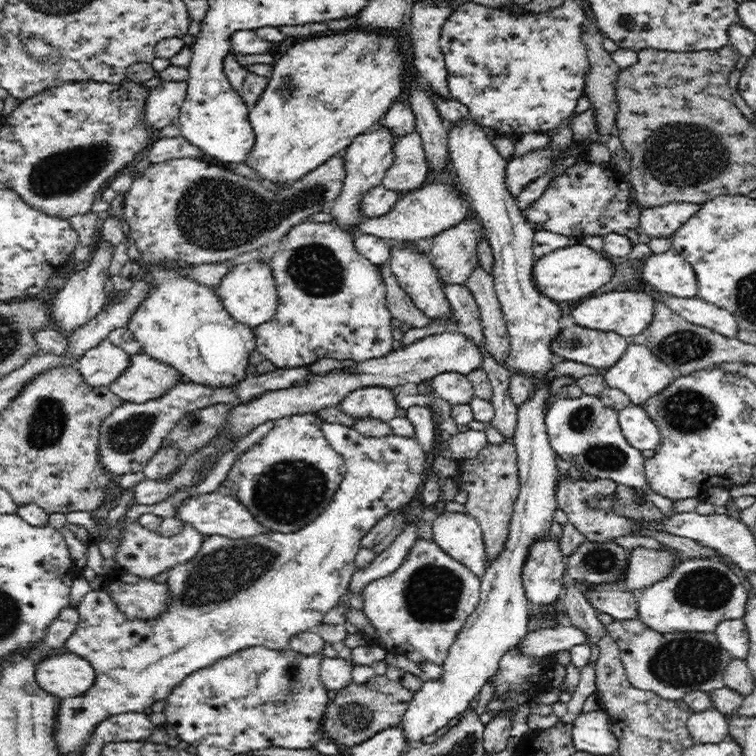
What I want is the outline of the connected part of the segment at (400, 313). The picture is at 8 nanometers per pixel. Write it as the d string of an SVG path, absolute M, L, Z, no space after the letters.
M389 264L378 265L379 272L382 273L384 284L386 285L386 306L392 317L401 320L413 328L424 328L431 320L423 316L422 311L416 307L400 286L398 279L391 271Z

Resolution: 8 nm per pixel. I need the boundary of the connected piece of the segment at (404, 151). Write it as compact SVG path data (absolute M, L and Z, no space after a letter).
M414 130L396 138L393 165L385 172L381 185L400 194L420 189L429 182L430 172L421 136Z

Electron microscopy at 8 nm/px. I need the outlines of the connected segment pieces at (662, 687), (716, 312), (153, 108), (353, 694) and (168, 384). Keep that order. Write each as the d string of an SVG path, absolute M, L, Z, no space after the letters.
M614 620L605 625L616 641L619 657L633 687L656 693L666 700L680 700L689 692L710 692L725 686L724 670L733 659L720 645L715 632L668 633L654 630L641 620Z
M665 295L660 302L664 302L666 306L672 307L682 318L717 331L718 334L732 338L736 337L740 329L738 321L732 313L711 302L706 302L698 296L680 298Z
M162 81L149 92L146 99L146 116L153 130L161 130L177 121L181 104L187 93L187 81Z
M376 675L361 685L352 682L348 686L341 688L336 693L334 700L330 700L330 704L327 704L325 717L323 718L325 736L338 745L342 744L342 746L353 747L358 743L365 742L372 735L378 734L384 727L400 725L412 698L413 692L411 690L404 688L400 683L390 680L386 675Z
M142 352L129 356L129 368L108 387L124 403L140 404L164 396L182 382L180 371Z

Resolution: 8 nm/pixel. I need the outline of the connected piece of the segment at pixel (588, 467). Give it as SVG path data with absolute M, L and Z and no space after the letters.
M583 393L579 398L554 399L544 416L543 428L546 429L547 444L550 444L550 448L554 449L555 455L569 459L581 472L589 472L590 476L599 479L609 479L618 485L642 491L650 490L650 488L646 488L646 474L643 469L644 456L638 449L632 447L623 436L622 429L618 424L618 411L610 408L599 397Z

